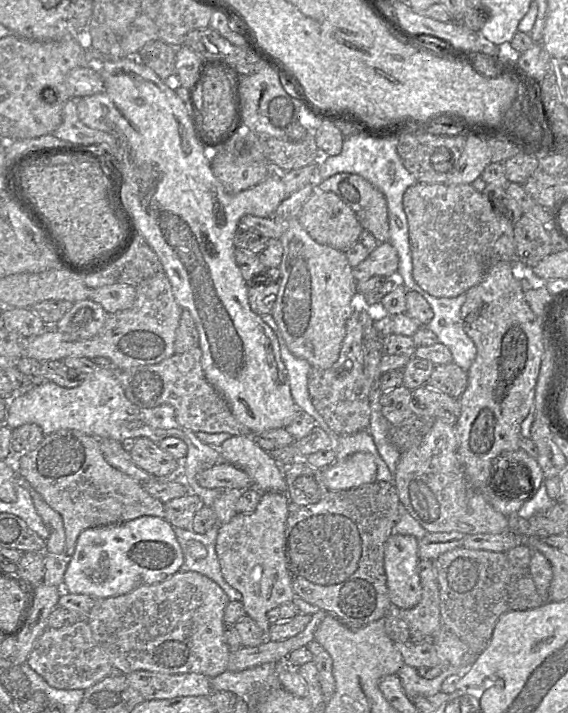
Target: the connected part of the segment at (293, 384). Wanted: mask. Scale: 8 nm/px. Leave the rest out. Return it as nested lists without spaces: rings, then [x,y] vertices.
[[[271,313],[260,316],[278,339],[281,358],[287,370],[291,395],[296,406],[310,414],[315,419],[317,426],[328,431],[322,417],[315,410],[308,391],[308,381],[313,367],[306,360],[300,359],[291,353]]]

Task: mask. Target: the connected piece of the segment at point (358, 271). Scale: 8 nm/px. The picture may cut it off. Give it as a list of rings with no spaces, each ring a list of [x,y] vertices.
[[[389,242],[379,243],[367,258],[352,270],[355,280],[367,280],[372,276],[391,278],[397,275],[398,254]]]

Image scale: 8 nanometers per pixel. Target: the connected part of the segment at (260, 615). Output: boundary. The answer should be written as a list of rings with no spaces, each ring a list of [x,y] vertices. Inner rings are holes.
[[[262,493],[253,512],[236,514],[228,523],[219,525],[215,550],[223,578],[241,593],[246,615],[267,632],[268,611],[291,602],[295,593],[285,556],[285,531],[291,503],[286,493]]]

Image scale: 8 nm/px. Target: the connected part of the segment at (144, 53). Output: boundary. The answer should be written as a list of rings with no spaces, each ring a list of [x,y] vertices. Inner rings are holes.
[[[159,39],[150,41],[138,51],[138,59],[165,80],[175,73],[176,48]]]

